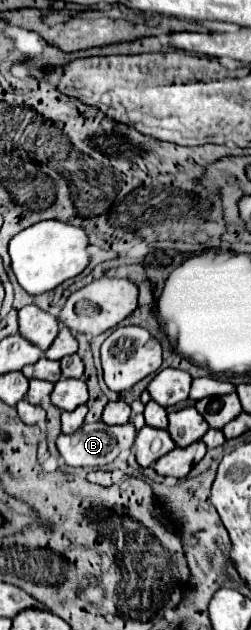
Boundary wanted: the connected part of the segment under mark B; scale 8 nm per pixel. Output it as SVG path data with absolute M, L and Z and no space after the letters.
M104 422L82 424L74 434L60 434L56 448L68 466L100 468L110 464L120 450L134 444L136 428L132 422L108 426Z

